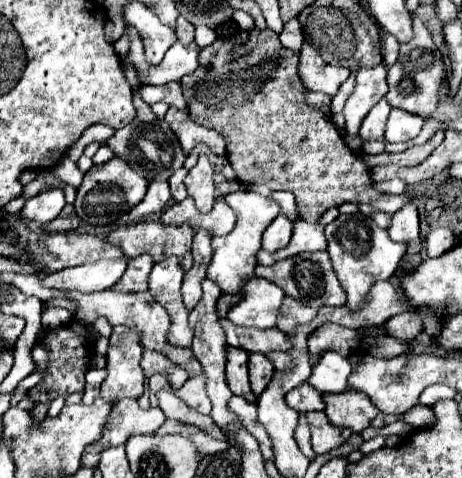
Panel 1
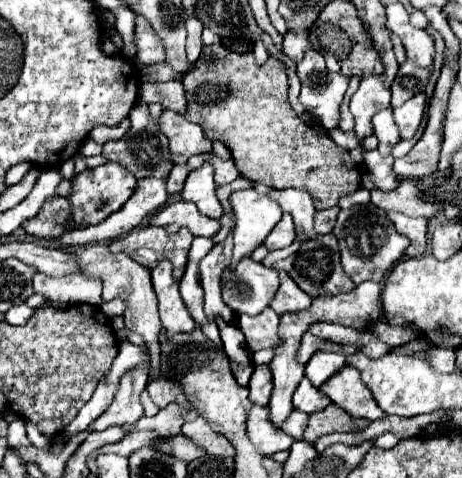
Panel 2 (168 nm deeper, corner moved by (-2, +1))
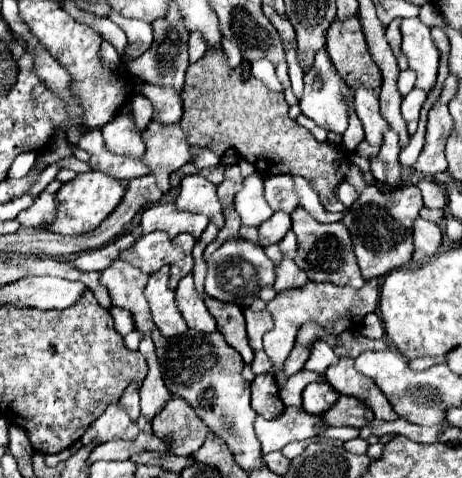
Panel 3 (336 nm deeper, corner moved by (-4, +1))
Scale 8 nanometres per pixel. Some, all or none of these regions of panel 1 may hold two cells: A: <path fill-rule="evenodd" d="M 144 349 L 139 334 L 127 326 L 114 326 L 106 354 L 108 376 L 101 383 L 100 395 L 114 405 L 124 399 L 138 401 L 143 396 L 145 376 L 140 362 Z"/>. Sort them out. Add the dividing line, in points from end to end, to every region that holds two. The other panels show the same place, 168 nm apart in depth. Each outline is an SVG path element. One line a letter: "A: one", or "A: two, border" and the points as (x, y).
A: one

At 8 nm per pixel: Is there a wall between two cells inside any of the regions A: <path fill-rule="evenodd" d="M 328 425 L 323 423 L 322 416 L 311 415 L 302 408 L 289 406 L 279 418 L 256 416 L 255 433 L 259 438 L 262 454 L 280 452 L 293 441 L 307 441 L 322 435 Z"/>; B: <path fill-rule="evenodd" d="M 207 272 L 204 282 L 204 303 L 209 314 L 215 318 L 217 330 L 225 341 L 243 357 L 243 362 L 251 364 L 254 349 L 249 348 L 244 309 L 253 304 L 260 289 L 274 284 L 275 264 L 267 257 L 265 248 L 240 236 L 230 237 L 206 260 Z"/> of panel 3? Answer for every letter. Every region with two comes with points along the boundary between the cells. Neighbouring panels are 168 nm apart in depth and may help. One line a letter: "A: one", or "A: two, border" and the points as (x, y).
A: one
B: two, border (206, 296), (212, 296), (227, 303), (235, 303), (243, 310)

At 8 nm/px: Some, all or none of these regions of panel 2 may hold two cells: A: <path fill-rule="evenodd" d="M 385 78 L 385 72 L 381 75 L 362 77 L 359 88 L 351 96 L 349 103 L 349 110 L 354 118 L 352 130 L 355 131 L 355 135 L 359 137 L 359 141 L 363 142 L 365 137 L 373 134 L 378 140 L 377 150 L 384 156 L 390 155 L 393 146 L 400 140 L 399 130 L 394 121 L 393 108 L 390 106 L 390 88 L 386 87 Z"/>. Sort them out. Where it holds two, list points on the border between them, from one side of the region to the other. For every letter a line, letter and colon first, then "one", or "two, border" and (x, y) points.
A: two, border (389, 106), (379, 110), (371, 118), (372, 133)

